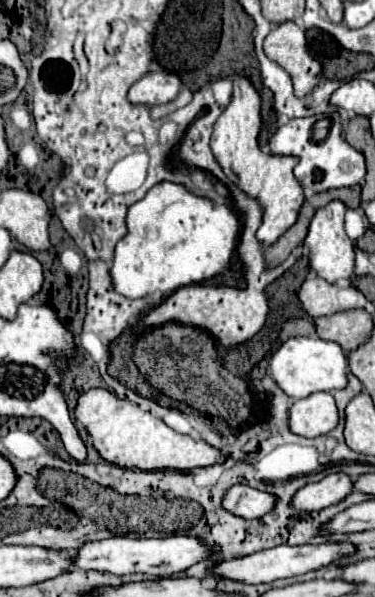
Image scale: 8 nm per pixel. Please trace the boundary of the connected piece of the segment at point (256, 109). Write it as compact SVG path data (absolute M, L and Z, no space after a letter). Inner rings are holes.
M234 77L234 93L230 105L222 111L214 125L212 133L212 153L224 173L250 197L258 199L264 207L262 225L256 233L262 245L274 243L284 231L288 231L296 219L298 211L304 203L304 189L300 181L294 177L292 169L298 163L298 157L294 155L274 155L274 153L262 153L258 145L258 135L262 129L260 119L260 95L254 89L252 81L248 77Z

